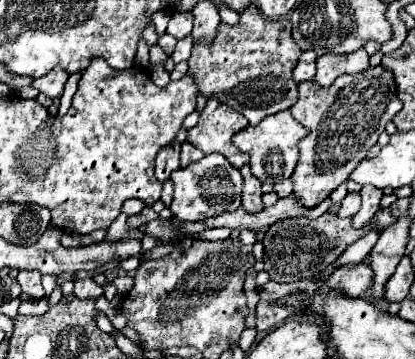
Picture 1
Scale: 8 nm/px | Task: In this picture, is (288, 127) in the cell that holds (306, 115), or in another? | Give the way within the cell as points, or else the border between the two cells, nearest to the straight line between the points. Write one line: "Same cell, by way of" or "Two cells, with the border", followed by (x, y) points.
Two cells, with the border (290, 109), (292, 116), (304, 128), (309, 130), (309, 134), (303, 140), (300, 140), (298, 144), (299, 160), (291, 179)

